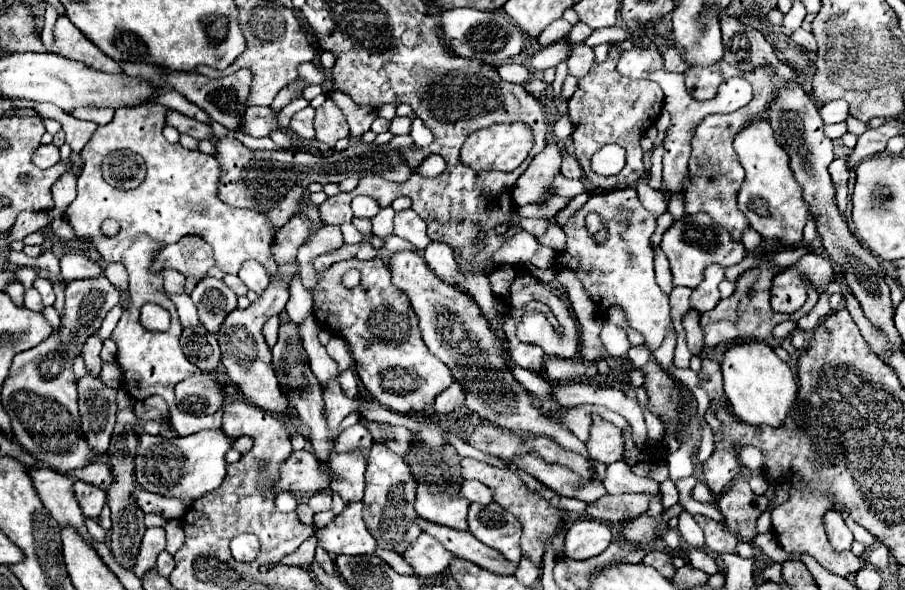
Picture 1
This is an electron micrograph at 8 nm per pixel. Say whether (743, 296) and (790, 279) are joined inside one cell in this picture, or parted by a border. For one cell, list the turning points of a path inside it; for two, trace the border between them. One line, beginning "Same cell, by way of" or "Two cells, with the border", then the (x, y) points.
Two cells, with the border (782, 269), (772, 279), (770, 289), (770, 303), (772, 309), (776, 313), (780, 313)

